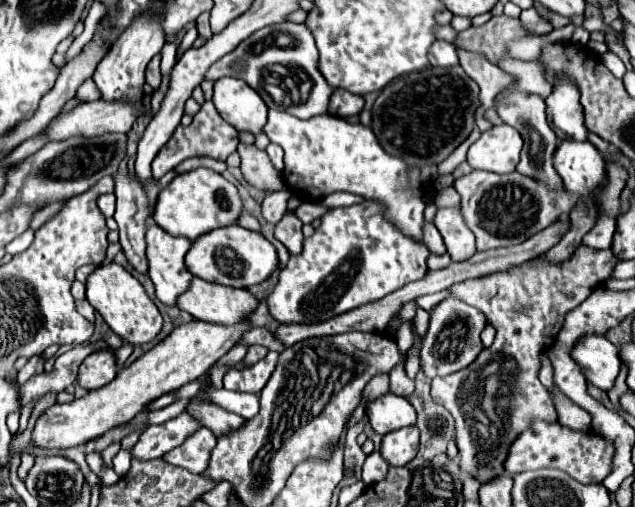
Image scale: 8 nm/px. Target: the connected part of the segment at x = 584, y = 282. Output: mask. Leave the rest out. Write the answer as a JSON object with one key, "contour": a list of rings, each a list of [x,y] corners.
{"contour":[[[579,245],[567,261],[551,265],[547,255],[539,255],[511,269],[483,275],[477,279],[467,279],[447,289],[451,297],[461,299],[467,305],[473,305],[475,309],[479,309],[487,317],[487,321],[497,329],[493,345],[483,349],[483,353],[479,353],[479,357],[467,369],[447,377],[435,377],[431,385],[431,397],[437,403],[441,403],[457,423],[455,443],[459,449],[459,469],[463,473],[477,479],[481,485],[501,475],[507,475],[505,461],[509,457],[509,449],[513,441],[537,421],[547,421],[547,423],[557,421],[557,409],[553,405],[553,399],[549,391],[543,387],[543,383],[539,381],[541,353],[545,353],[553,345],[563,325],[565,313],[571,311],[575,305],[579,305],[605,279],[611,279],[617,263],[619,259],[611,249],[599,251],[587,245]]]}

